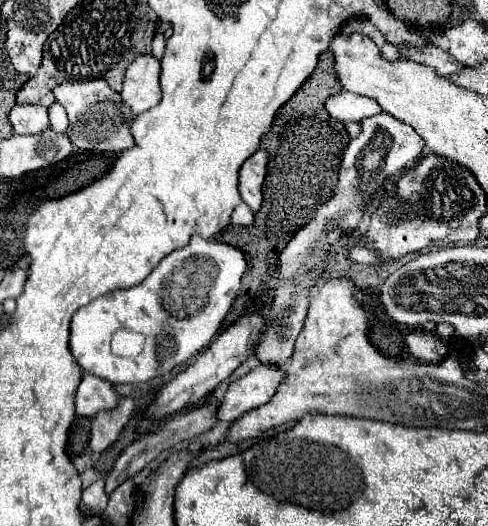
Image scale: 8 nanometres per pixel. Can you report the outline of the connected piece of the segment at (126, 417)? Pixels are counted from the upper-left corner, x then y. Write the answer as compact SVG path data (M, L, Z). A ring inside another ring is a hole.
M122 397L112 411L100 411L92 419L90 427L90 449L96 453L106 451L120 435L124 425L130 421L132 413L136 411L136 403L132 397Z

